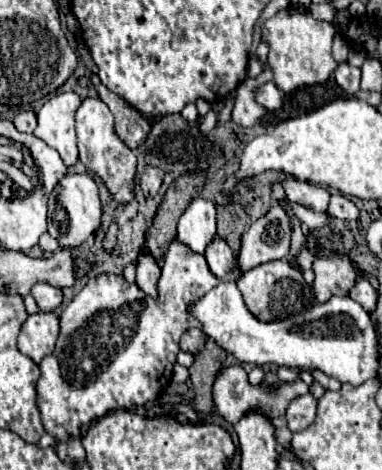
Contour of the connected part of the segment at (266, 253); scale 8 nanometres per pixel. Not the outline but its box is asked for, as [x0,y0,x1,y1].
[237,204,291,270]

